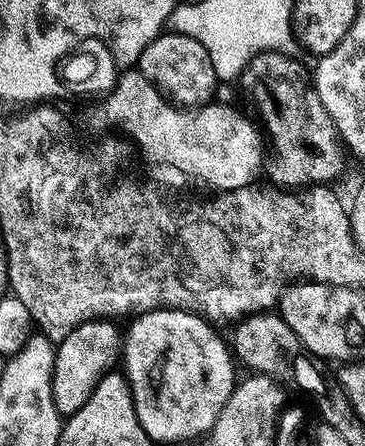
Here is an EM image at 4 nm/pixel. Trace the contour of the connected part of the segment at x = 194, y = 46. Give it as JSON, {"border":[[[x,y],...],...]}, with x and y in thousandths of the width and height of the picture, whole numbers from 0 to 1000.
{"border":[[[468,67],[447,70],[444,78],[405,94],[405,103],[395,103],[395,117],[384,121],[373,152],[447,215],[504,242],[540,242],[578,231],[589,222],[586,195],[600,195],[603,188],[559,103],[532,85]]]}

